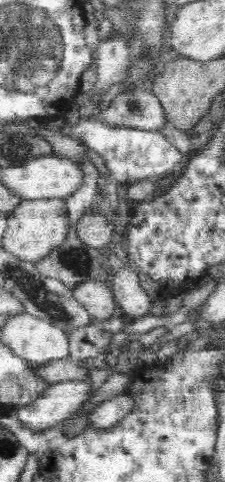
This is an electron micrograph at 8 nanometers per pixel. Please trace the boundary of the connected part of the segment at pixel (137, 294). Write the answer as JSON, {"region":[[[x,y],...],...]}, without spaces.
{"region":[[[121,267],[111,282],[119,312],[136,320],[148,313],[152,301],[132,270]]]}

